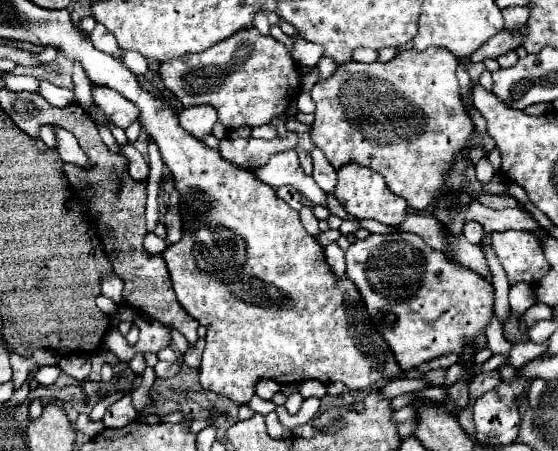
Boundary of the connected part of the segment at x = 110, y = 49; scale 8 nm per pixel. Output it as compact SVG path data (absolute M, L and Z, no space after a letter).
M95 25L93 33L89 33L89 37L91 37L91 41L93 41L93 47L97 47L97 49L101 49L101 51L105 51L105 53L117 57L117 59L123 57L121 47L117 45L115 37L111 35L111 31L107 31L107 27L103 27L103 25Z

